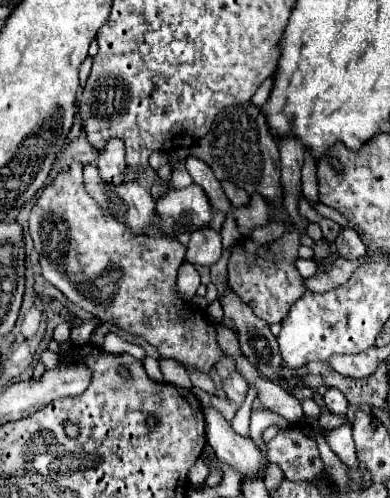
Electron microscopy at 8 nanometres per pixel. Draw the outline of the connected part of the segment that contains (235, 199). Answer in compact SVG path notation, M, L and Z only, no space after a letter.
M222 182L222 186L224 186L224 190L228 192L228 198L232 200L234 206L248 206L248 204L250 204L250 196L248 196L248 192L236 188L234 184L224 184L224 182Z

